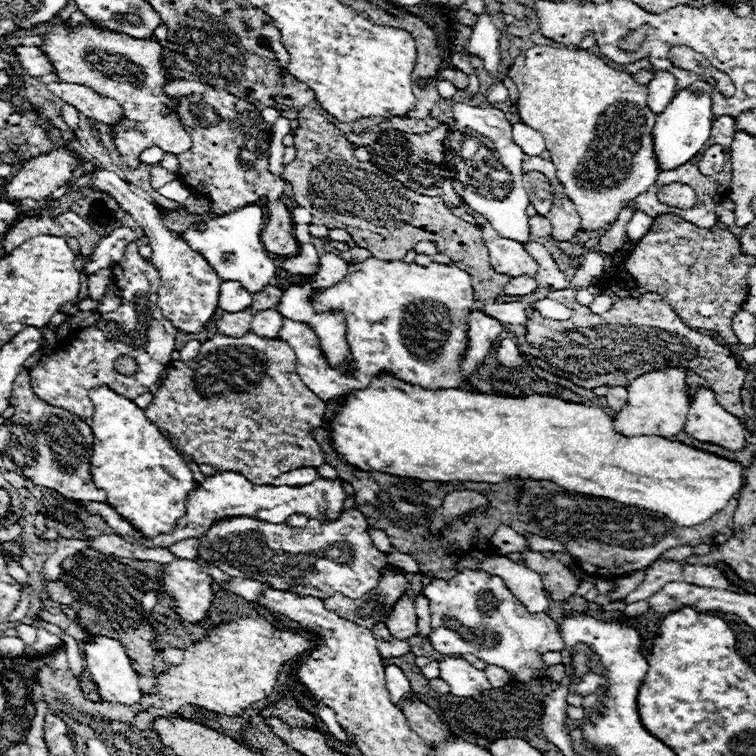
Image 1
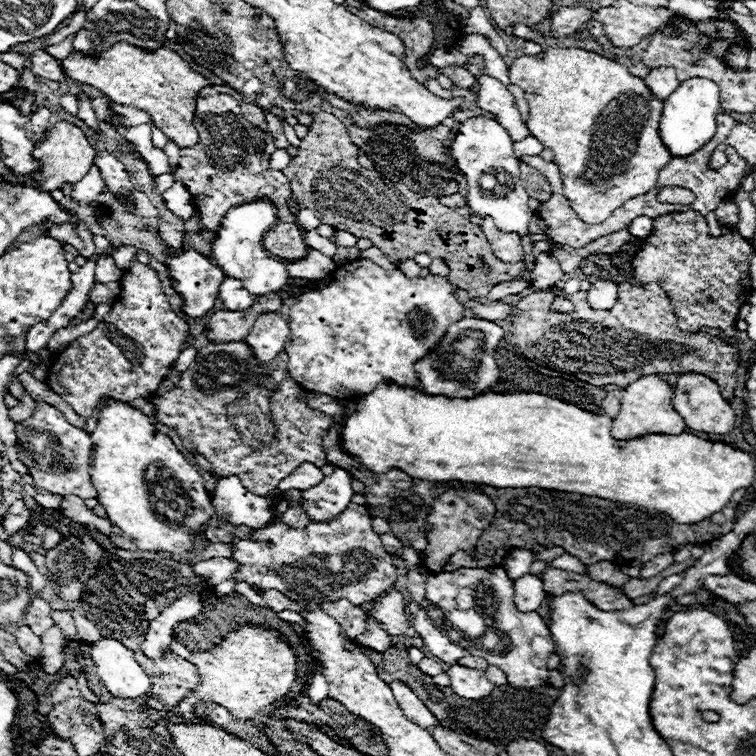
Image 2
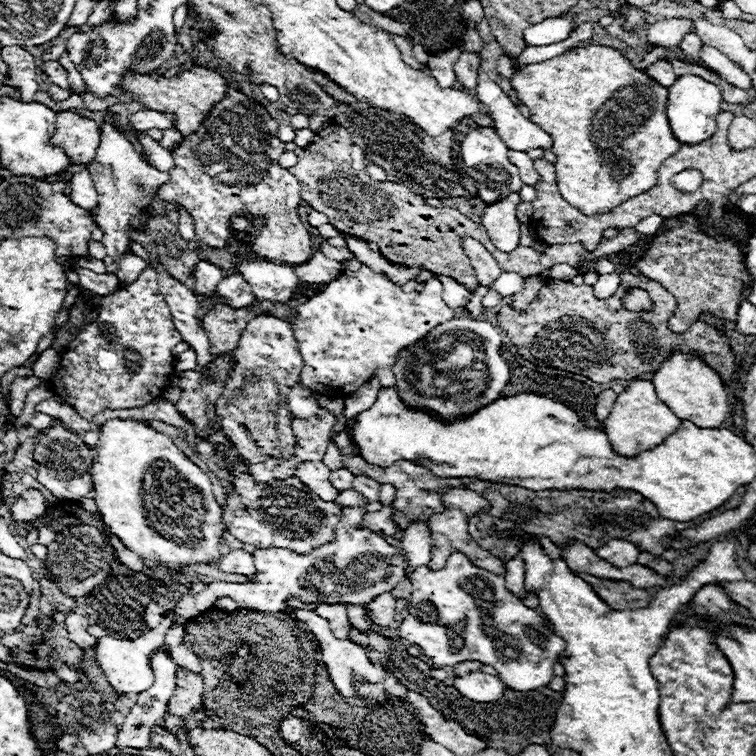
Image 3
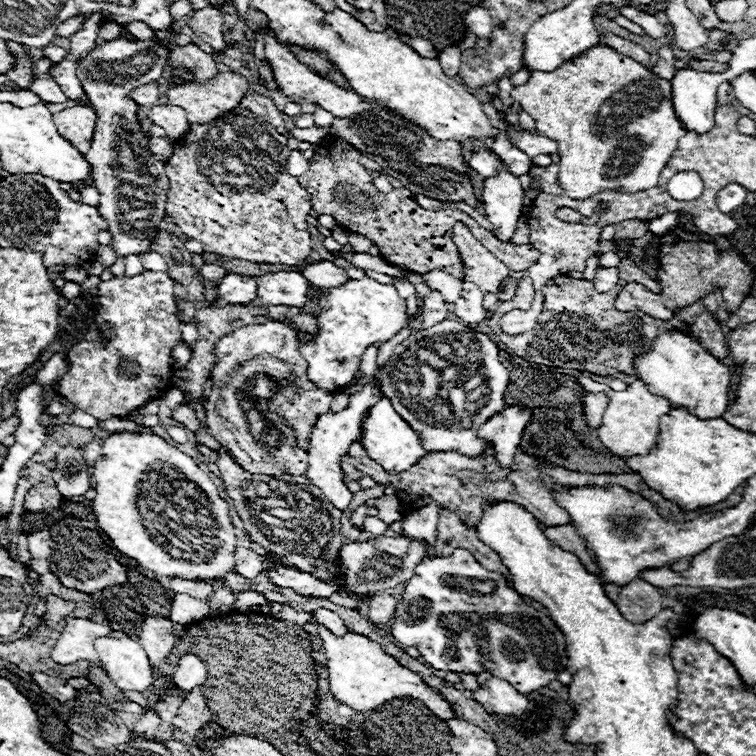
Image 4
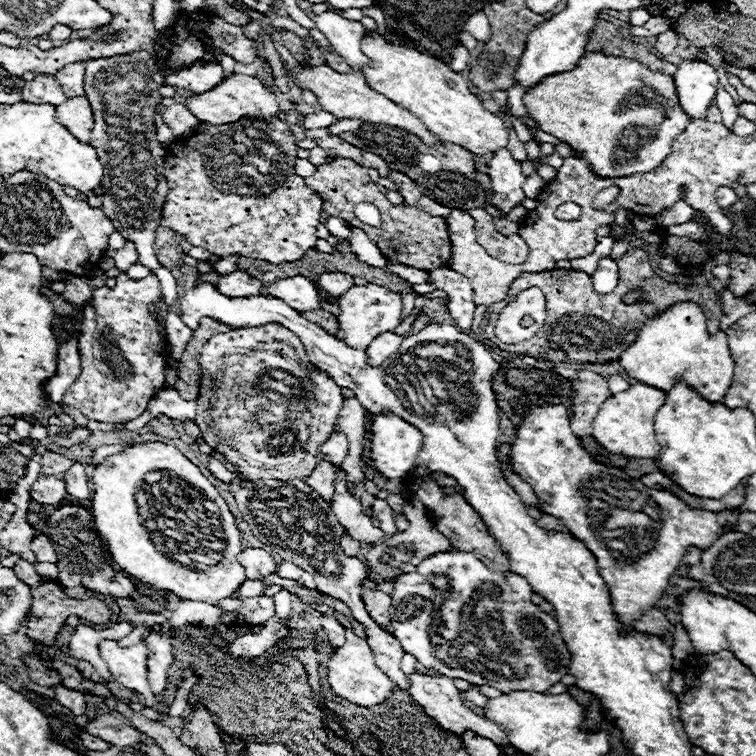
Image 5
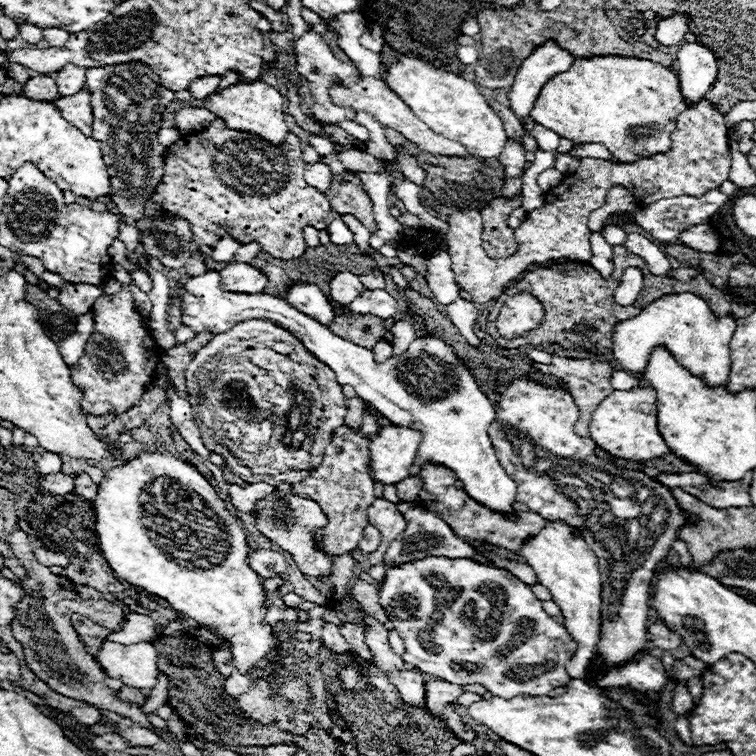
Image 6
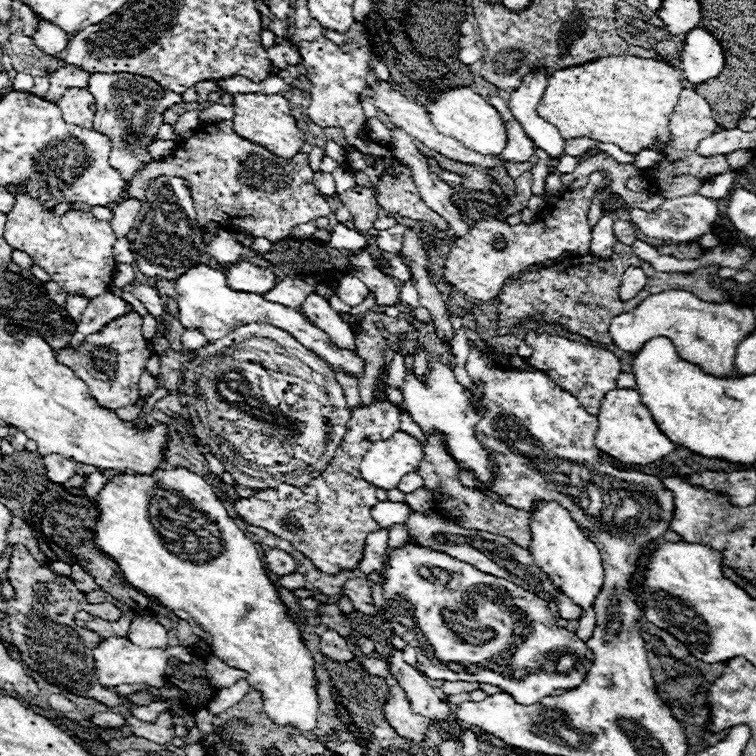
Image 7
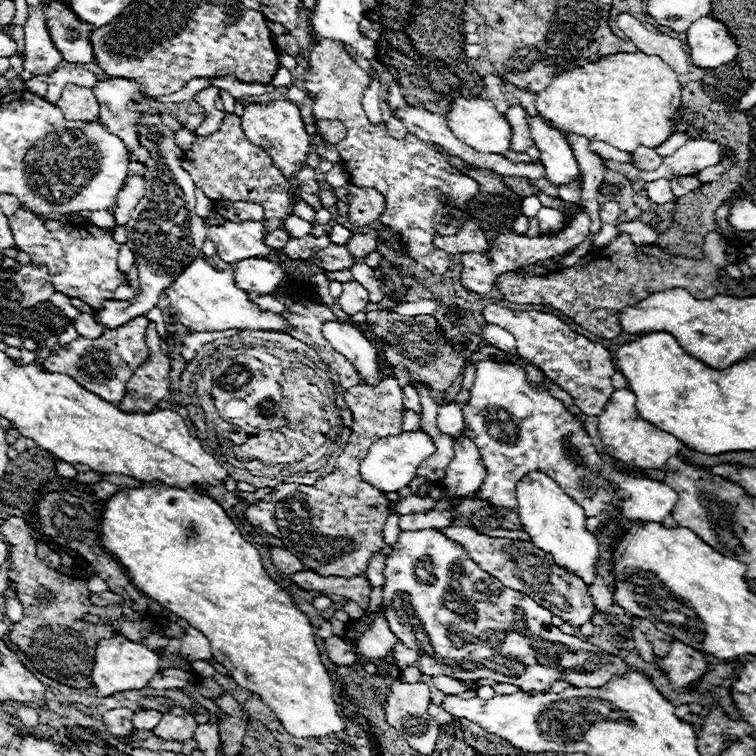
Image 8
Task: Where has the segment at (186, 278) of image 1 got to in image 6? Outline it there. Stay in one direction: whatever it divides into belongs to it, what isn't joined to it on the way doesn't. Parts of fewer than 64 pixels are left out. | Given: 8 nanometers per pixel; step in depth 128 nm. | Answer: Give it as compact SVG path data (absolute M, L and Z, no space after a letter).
M256 242L244 244L244 246L240 246L240 250L236 250L232 262L250 262L258 252L260 252L260 246Z

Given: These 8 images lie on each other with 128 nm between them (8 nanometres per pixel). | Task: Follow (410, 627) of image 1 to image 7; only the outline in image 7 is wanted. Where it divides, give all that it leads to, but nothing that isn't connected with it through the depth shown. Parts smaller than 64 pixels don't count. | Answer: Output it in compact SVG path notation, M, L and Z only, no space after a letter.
M354 578L354 580L348 580L344 586L342 586L342 594L348 596L354 604L354 608L358 612L364 612L368 616L378 616L378 610L372 602L372 590L370 590L370 582L366 578Z

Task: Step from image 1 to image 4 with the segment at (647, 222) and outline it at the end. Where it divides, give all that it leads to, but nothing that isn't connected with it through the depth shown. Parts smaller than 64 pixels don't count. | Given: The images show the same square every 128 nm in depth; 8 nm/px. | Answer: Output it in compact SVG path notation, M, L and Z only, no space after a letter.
M664 214L664 216L656 218L656 220L650 220L648 222L648 230L652 234L656 234L656 236L662 236L668 230L672 230L676 224L678 224L678 216L676 214Z

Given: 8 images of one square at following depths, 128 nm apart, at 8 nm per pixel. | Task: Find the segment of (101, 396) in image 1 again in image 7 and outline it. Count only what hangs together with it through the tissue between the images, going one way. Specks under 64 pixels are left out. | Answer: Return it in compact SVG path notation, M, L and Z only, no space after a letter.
M164 462L162 468L156 468L152 474L116 474L112 476L106 486L100 490L100 494L96 496L96 504L98 504L98 510L100 510L100 516L98 516L98 524L94 528L94 542L104 550L104 554L108 554L118 566L120 566L120 572L124 576L124 580L130 584L130 586L136 586L136 590L142 590L144 594L148 596L154 596L156 600L160 600L160 604L164 604L166 608L170 608L178 618L186 620L194 634L198 634L200 638L206 640L206 644L210 644L214 650L214 656L218 656L220 660L224 660L228 666L232 668L240 668L244 670L248 676L248 684L256 690L260 690L262 694L262 700L264 700L264 708L266 708L266 714L280 726L296 726L298 730L312 730L316 728L316 718L318 718L318 696L316 696L316 690L314 690L314 660L308 652L308 648L302 644L302 638L300 638L300 630L294 622L290 622L288 614L286 614L286 606L280 602L278 598L278 592L276 592L276 586L272 584L272 580L268 578L266 570L264 570L264 564L260 560L260 554L256 550L256 544L246 538L246 534L236 526L236 522L228 516L224 504L218 500L218 496L214 494L212 486L198 474L182 468L182 466L170 466Z

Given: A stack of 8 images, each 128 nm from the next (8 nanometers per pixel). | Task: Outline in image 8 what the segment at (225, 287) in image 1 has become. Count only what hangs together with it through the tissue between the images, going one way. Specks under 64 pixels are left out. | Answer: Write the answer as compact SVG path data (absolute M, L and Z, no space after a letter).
M248 258L240 260L234 270L234 282L240 290L254 294L270 294L276 290L286 278L282 266L266 260L266 258Z

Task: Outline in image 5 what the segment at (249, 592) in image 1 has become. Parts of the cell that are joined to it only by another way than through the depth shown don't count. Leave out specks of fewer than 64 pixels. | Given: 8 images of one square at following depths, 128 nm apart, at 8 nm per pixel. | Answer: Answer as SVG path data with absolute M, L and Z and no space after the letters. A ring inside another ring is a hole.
M346 628L346 644L344 646L336 646L330 662L328 662L328 684L332 686L334 694L356 704L356 706L376 706L382 704L392 690L396 688L396 684L374 664L374 652L370 650L366 638L360 638L352 629ZM418 672L408 674L408 678L410 678L410 688L408 688L408 692L412 694L412 698L416 698L416 702L420 702L420 706L424 706L424 710L426 710L426 714L428 714L430 718L436 718L436 722L440 722L440 726L444 726L444 728L448 728L448 730L454 730L458 736L460 736L464 730L472 730L472 732L476 732L476 734L480 734L480 736L484 736L484 738L496 742L498 746L500 746L500 744L510 746L506 734L504 734L498 726L494 726L492 722L488 722L486 718L474 714L468 706L464 706L462 698L460 698L460 690L454 686L452 678L444 678L444 676L432 678L432 676L418 674Z

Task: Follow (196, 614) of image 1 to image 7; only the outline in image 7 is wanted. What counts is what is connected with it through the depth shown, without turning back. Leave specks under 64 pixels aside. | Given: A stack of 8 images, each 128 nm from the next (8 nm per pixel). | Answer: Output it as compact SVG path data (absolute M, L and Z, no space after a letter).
M272 548L264 554L264 564L266 564L268 572L272 572L276 576L286 576L286 574L292 574L296 570L294 558L278 548Z

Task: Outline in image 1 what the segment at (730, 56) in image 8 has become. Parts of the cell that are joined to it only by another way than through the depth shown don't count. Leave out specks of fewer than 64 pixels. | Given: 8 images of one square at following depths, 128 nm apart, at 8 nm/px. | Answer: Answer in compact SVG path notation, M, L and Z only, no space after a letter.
M694 82L686 90L680 90L676 98L672 98L668 108L656 116L654 156L656 162L660 164L660 170L674 170L676 166L682 166L688 160L692 160L710 138L710 128L712 128L710 84Z

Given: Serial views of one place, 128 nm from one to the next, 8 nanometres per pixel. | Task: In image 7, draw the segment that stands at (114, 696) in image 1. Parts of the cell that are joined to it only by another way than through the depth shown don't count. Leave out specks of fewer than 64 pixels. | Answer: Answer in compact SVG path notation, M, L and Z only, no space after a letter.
M106 638L96 650L96 676L102 682L102 686L114 688L118 684L146 684L154 688L162 688L166 684L166 666L168 658L176 657L183 662L192 663L194 656L187 647L175 646L163 650L160 648L140 648L126 638Z

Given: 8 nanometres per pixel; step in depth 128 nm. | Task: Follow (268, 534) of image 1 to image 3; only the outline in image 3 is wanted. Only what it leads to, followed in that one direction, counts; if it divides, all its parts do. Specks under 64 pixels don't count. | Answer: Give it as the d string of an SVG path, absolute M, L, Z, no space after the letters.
M350 506L342 510L340 522L336 524L336 532L332 542L310 550L308 554L296 554L288 548L258 548L252 552L256 564L256 576L250 582L230 584L214 582L209 584L202 594L192 594L190 590L176 602L176 608L170 610L174 614L174 624L188 624L188 620L196 618L204 610L212 606L216 598L230 596L238 608L250 610L266 610L280 612L288 596L300 598L304 604L358 604L364 606L372 602L382 592L390 592L404 578L406 558L396 552L386 538L374 534L372 530L362 526L366 510Z

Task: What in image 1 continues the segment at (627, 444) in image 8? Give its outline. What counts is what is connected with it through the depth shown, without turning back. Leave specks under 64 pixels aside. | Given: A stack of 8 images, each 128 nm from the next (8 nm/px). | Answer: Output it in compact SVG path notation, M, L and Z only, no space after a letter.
M664 368L656 372L648 372L638 376L628 384L628 404L616 414L614 428L620 430L624 436L638 436L638 434L654 434L654 436L676 436L684 430L688 408L690 408L690 394L686 384L686 368Z

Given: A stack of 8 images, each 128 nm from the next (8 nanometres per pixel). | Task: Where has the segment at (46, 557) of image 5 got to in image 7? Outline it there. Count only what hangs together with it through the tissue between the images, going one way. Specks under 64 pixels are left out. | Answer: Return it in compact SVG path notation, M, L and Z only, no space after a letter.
M70 562L70 566L72 566L72 580L76 582L76 586L78 586L84 594L90 592L90 590L96 590L96 582L90 578L90 574L86 574L86 572L80 568L80 564Z

